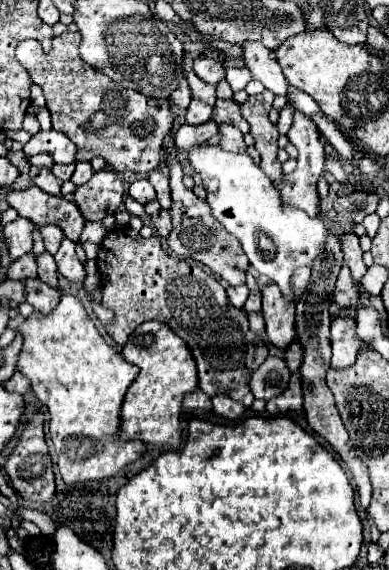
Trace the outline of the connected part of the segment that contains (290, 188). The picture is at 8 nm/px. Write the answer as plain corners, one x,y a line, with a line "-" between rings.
293,108
293,124
291,130
287,132
289,142
293,142
299,150
297,156
297,168
291,174
285,174
283,180
279,182
279,194
285,206
297,206
299,210
305,210
311,218
319,216
319,196
317,196
317,180
325,168
325,158
323,158
323,140
321,134
317,130
317,124
309,118
305,118
305,114
301,114
301,110

